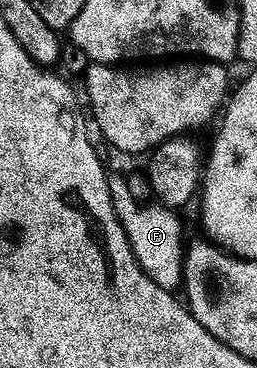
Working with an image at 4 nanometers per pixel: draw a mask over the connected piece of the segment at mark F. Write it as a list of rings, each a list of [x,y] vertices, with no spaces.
[[[112,176],[111,197],[115,201],[115,213],[127,233],[133,255],[137,263],[162,289],[178,290],[183,284],[183,259],[185,256],[185,240],[183,241],[183,225],[179,222],[180,214],[168,209],[162,203],[155,205],[138,205],[127,181],[123,177]]]

